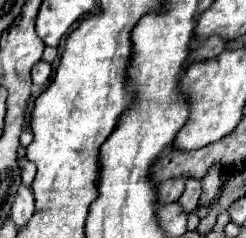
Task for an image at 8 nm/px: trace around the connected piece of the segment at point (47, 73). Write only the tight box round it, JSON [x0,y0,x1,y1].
[32,62,52,86]

